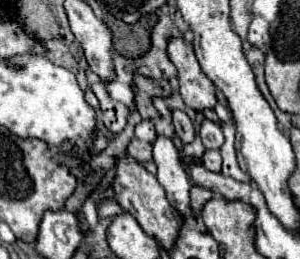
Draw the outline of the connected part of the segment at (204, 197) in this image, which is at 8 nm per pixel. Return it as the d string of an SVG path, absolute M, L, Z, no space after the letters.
M194 185L194 187L192 187L192 191L190 191L190 197L192 197L192 211L194 211L194 217L198 217L200 209L204 207L204 203L212 199L212 191L202 189L202 187L196 187L196 185Z

